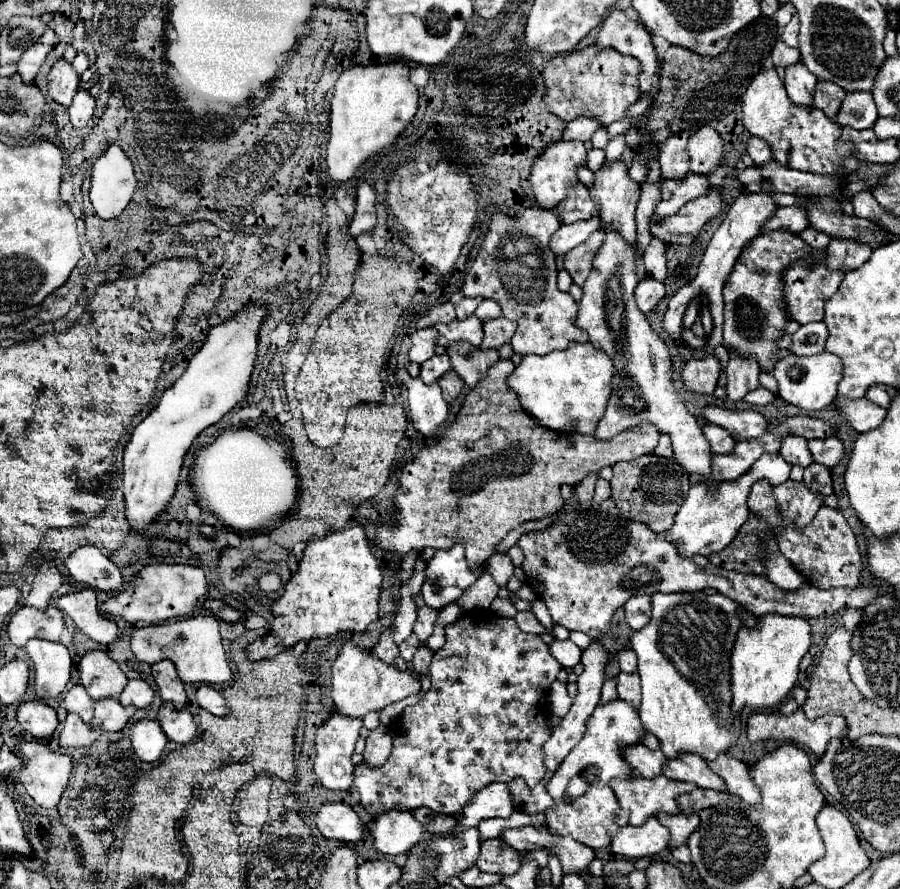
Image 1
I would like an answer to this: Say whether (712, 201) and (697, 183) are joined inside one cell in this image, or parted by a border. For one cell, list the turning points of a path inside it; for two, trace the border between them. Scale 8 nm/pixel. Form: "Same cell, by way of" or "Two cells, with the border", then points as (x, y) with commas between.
Two cells, with the border (653, 222), (662, 222), (669, 216), (674, 216), (687, 202), (706, 193), (708, 180), (705, 175)

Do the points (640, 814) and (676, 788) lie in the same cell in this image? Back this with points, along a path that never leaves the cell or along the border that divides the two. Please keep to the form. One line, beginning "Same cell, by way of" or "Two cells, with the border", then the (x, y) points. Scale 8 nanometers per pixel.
Same cell, by way of (655, 796)

